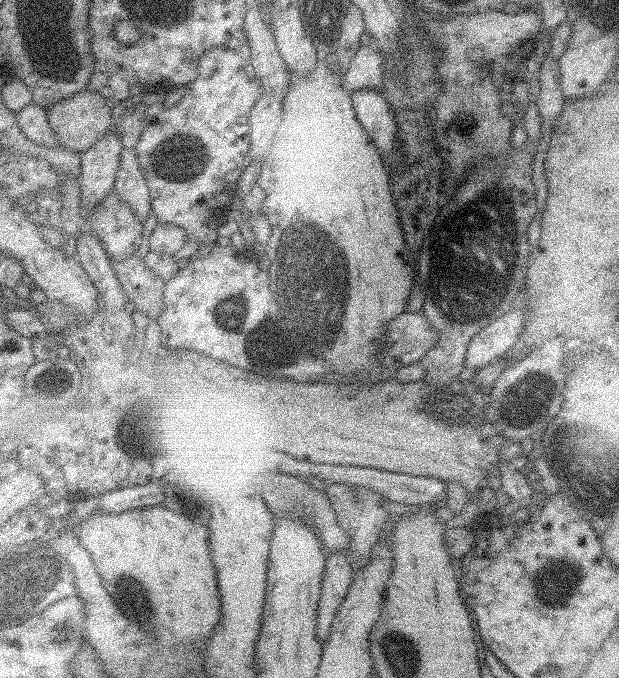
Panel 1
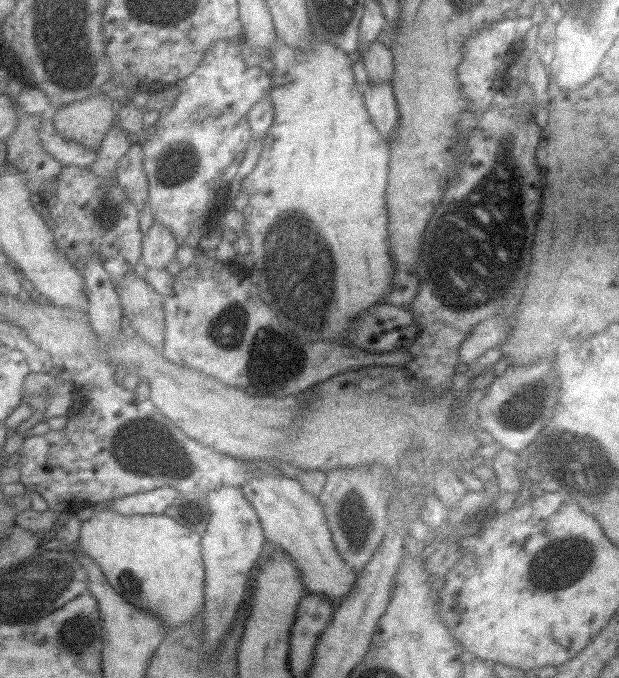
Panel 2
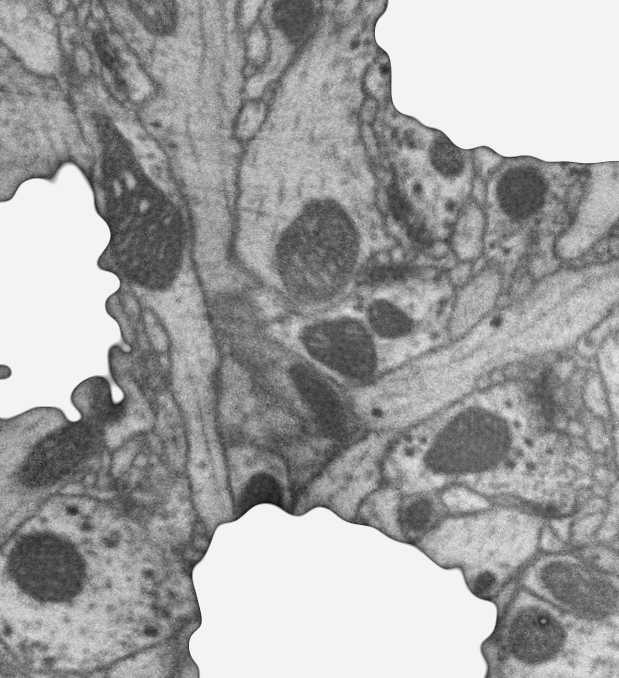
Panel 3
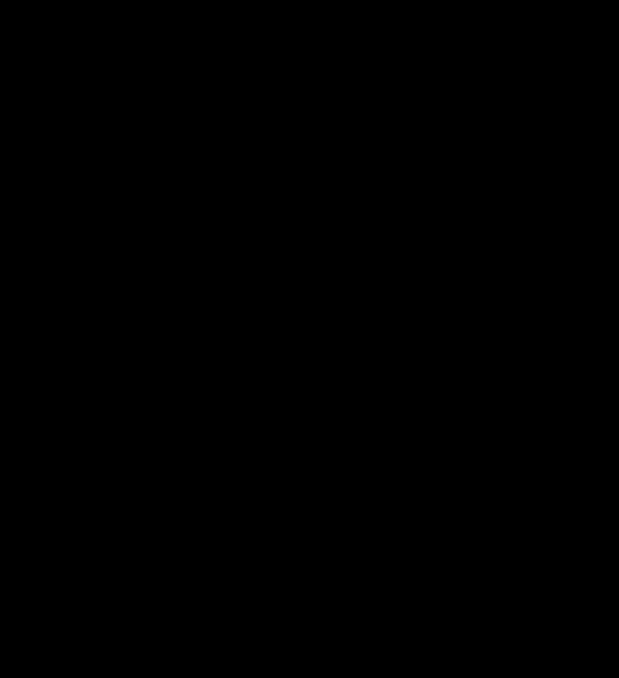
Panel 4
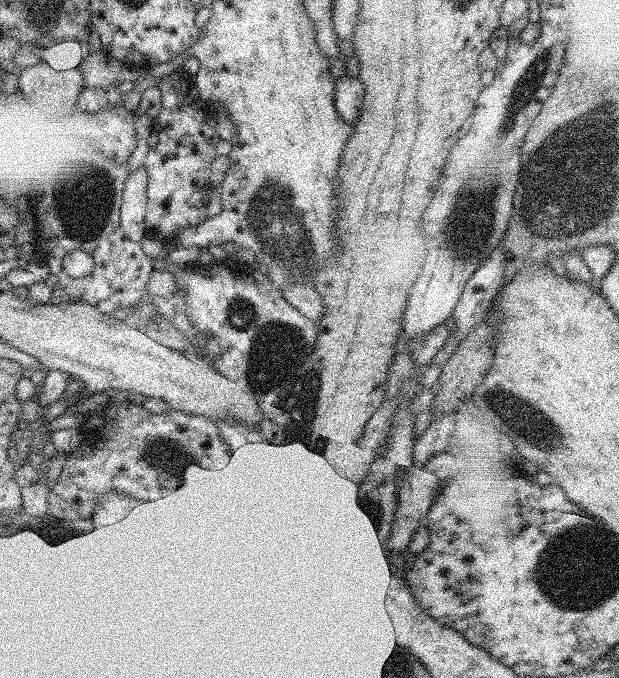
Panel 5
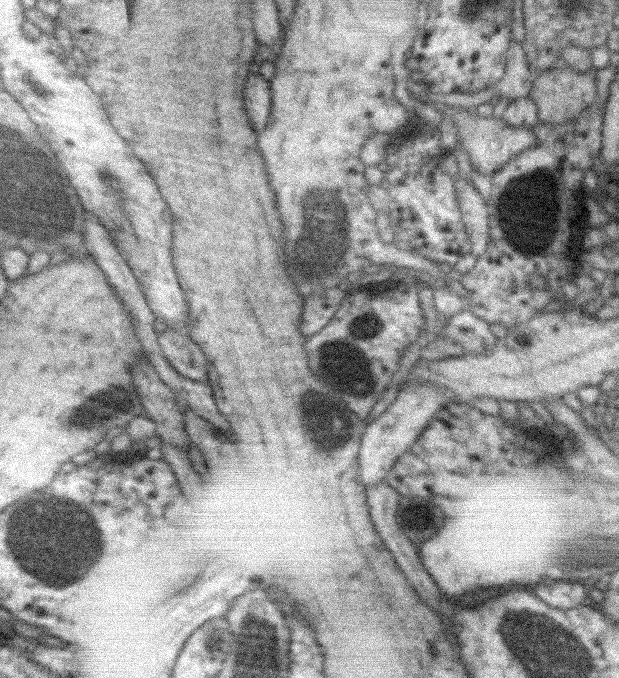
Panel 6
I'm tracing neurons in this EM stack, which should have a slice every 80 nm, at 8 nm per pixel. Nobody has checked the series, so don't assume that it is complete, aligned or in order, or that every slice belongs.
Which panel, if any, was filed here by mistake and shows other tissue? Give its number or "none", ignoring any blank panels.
none

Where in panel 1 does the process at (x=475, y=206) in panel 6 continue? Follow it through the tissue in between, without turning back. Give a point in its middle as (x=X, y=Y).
(x=169, y=239)

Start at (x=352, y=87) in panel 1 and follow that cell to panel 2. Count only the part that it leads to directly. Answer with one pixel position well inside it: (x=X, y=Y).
(x=379, y=60)

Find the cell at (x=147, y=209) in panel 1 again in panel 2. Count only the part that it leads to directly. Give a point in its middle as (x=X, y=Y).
(x=131, y=172)

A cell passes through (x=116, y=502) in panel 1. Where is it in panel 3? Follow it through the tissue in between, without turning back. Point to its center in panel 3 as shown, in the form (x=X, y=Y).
(x=458, y=499)

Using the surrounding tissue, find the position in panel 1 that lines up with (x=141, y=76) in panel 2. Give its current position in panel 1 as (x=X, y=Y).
(x=137, y=75)

